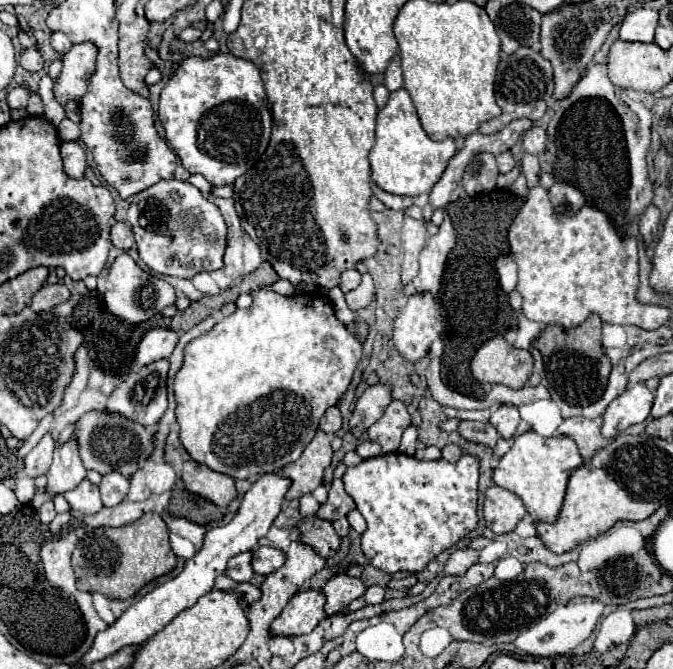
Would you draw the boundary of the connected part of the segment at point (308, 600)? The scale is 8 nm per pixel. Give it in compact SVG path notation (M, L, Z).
M317 590L297 592L283 612L273 620L273 636L301 636L309 634L325 618L325 596Z

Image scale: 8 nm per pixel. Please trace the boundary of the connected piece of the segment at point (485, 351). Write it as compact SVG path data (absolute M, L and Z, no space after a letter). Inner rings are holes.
M503 336L487 340L471 360L471 374L481 384L505 384L513 390L523 388L533 370L529 350L519 350L507 344Z

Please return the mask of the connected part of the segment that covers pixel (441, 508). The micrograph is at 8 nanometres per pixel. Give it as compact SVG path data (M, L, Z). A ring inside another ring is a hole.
M391 452L363 460L359 466L347 468L343 482L345 490L353 496L357 510L367 520L367 530L361 536L361 550L369 564L381 572L411 572L419 574L443 550L463 540L477 526L477 480L479 460L473 454L463 454L455 464L439 460L417 460L413 456Z

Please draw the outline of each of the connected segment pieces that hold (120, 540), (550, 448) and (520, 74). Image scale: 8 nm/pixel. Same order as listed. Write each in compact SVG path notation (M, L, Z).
M145 514L123 528L97 528L81 538L73 552L77 588L117 600L133 598L147 582L169 574L175 566L177 556L169 546L169 530L159 514Z
M531 430L521 436L515 436L511 450L501 458L499 466L495 468L493 482L517 494L535 522L555 522L563 506L563 496L565 496L569 476L581 464L583 458L577 450L577 444L569 436L545 438Z
M527 46L519 48L515 54L505 56L499 62L499 70L497 70L495 98L497 98L497 104L501 106L503 114L499 118L491 118L491 120L483 122L479 132L481 134L495 134L515 118L529 118L533 122L539 120L547 110L547 102L549 102L551 94L553 94L553 68L551 68L551 62L545 60L539 52L535 52Z

